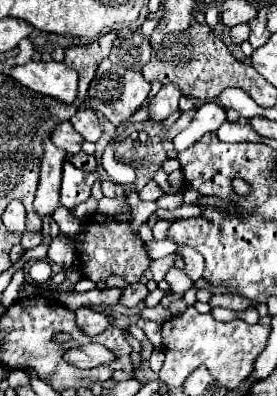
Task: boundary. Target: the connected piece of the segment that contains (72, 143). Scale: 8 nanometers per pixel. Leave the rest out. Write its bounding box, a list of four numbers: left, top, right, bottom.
[51,121,83,155]

